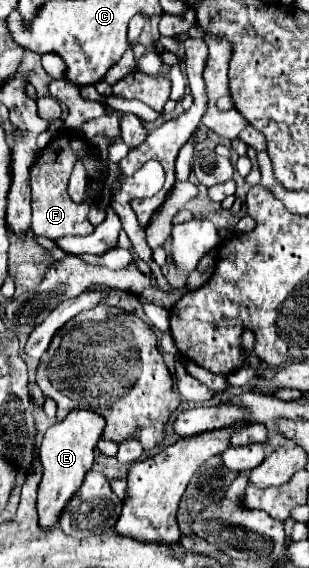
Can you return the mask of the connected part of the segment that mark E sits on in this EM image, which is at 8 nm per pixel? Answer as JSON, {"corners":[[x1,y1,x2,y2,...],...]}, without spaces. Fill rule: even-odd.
{"corners":[[89,410,71,412,67,420,53,424,45,432,39,448,39,458,43,464,43,478,39,482,39,498,37,498,41,528,49,530,57,526,67,502,81,488,85,474,93,468,93,448,101,440,101,432,103,432,103,418,95,416,95,412,89,412]]}

